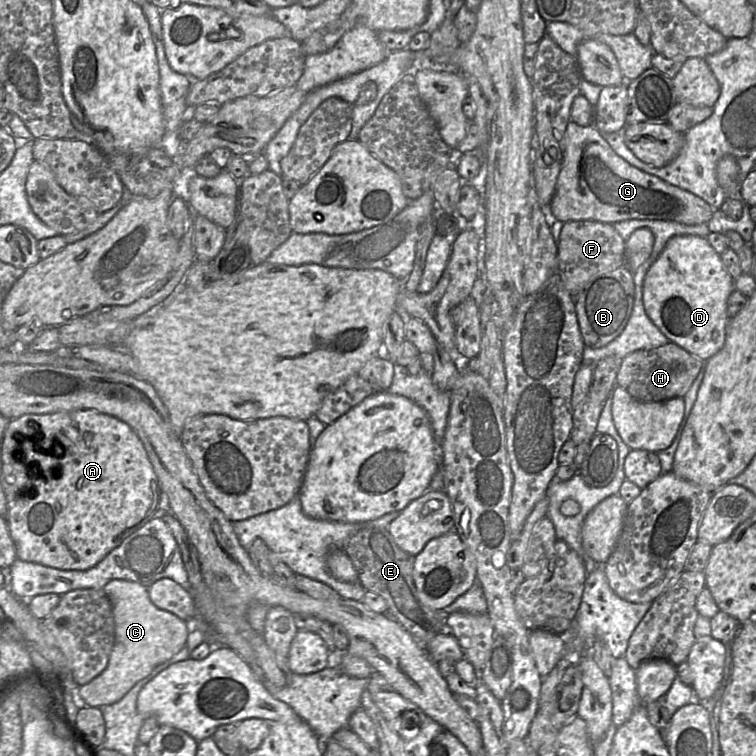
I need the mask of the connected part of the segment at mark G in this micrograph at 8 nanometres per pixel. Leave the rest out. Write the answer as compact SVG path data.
M572 120L564 134L565 156L556 183L555 194L547 207L550 218L561 221L591 220L614 224L625 220L664 220L684 225L705 224L713 216L714 208L698 196L671 185L657 176L632 166L618 156L594 126L579 126Z

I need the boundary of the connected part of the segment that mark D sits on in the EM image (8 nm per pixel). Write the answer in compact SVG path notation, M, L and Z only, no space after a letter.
M678 235L668 240L647 271L643 303L648 317L670 342L706 362L724 346L730 320L727 300L734 290L734 279L706 237Z

